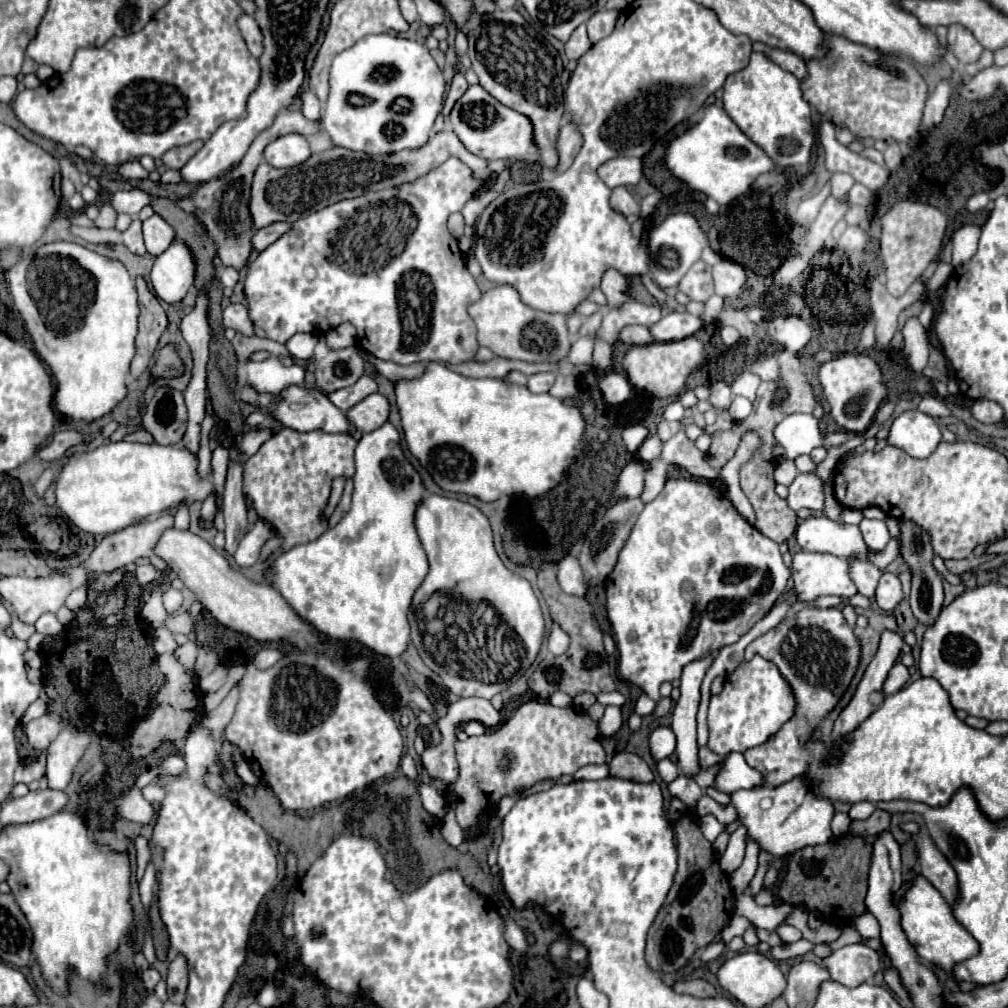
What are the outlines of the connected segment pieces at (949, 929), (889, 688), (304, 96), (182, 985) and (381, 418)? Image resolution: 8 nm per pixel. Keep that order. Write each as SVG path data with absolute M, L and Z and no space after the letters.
M915 874L911 886L905 890L903 900L897 904L897 908L901 912L901 928L909 944L915 948L917 956L943 968L945 972L951 972L957 962L967 960L979 952L979 944L975 942L975 938L955 920L947 900L925 876Z
M897 662L897 664L891 668L891 672L889 672L889 676L887 676L885 684L883 684L883 692L885 692L885 694L893 694L893 692L901 690L907 680L909 680L909 672L907 672L907 676L905 676L905 666L903 666L901 662Z
M301 92L299 100L303 104L301 106L303 116L313 120L313 122L319 122L319 118L321 118L321 102L319 102L319 98L313 92Z
M171 954L169 956L169 974L167 974L167 998L175 1004L185 1002L189 986L189 968L187 958L183 954Z
M375 392L347 410L347 418L359 432L373 432L389 420L389 402L385 396Z

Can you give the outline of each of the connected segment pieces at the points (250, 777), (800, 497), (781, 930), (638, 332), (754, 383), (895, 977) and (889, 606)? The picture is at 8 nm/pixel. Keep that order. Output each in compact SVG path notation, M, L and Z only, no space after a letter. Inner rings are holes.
M243 760L235 766L235 774L243 780L243 784L259 784L257 776L251 772L249 761Z
M799 474L787 496L787 504L791 510L801 510L801 508L813 508L821 510L823 508L823 488L821 480L815 474Z
M781 924L781 926L777 928L777 934L781 936L783 942L795 942L795 940L801 938L801 932L799 932L795 926L789 926L789 924Z
M627 326L621 332L621 340L629 346L647 346L651 342L655 342L651 330L647 326Z
M747 372L747 376L741 376L739 380L735 380L733 384L731 384L731 392L735 394L735 396L745 396L745 398L749 398L751 402L755 402L755 390L757 390L757 386L759 386L759 378L757 376L751 376L749 372Z
M887 969L883 972L884 980L890 989L902 1000L909 1002L909 993L902 985L899 974L896 970Z
M883 574L879 584L877 584L877 590L875 590L875 604L885 610L885 612L891 612L899 602L901 602L901 582L895 574Z

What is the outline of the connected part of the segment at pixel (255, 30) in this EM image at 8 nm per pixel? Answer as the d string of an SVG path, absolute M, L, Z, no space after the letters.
M241 14L239 20L237 20L237 26L239 26L239 30L241 30L241 36L243 36L249 52L251 52L255 58L259 58L259 52L263 52L263 50L261 50L261 40L263 40L263 36L261 36L259 26L255 24L253 16Z

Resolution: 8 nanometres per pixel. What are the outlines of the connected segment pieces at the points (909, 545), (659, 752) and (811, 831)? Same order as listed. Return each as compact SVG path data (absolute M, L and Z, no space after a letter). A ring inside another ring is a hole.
M899 520L899 524L901 524L901 544L903 544L901 556L909 562L911 572L913 572L913 588L911 588L911 600L909 600L911 610L913 610L913 616L917 618L917 622L923 624L925 628L929 628L937 622L937 618L943 610L943 600L945 600L943 582L931 564L931 558L935 556L933 548L931 548L931 540L929 540L927 532L923 532L917 524L911 524L909 520Z
M667 726L655 728L653 734L651 734L651 740L649 740L653 758L655 760L669 758L675 752L675 742L677 742L677 738L675 738L675 734L673 734L671 728L667 728Z
M793 778L777 788L755 786L751 790L737 790L731 794L731 804L737 808L737 820L747 828L747 840L757 842L759 848L771 856L787 856L805 846L825 844L831 840L829 822L833 818L831 800L817 798L803 780Z

